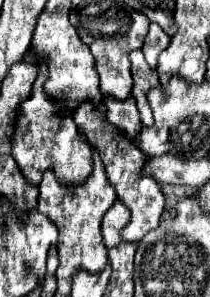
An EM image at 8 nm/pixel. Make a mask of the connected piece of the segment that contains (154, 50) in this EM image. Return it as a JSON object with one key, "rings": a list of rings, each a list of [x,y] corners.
{"rings":[[[150,24],[150,30],[148,30],[148,36],[146,36],[146,42],[144,42],[144,56],[146,56],[146,62],[156,68],[158,66],[158,56],[160,52],[170,44],[170,38],[160,30],[160,26],[156,24]]]}

